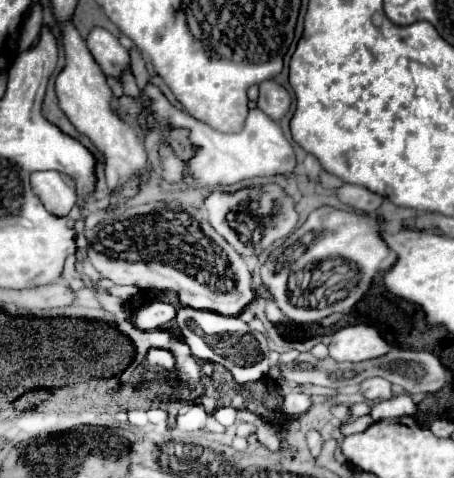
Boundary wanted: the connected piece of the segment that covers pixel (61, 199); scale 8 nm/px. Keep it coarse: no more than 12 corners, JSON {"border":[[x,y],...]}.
{"border":[[57,172],[31,182],[47,210],[65,216],[77,202],[73,186]]}

